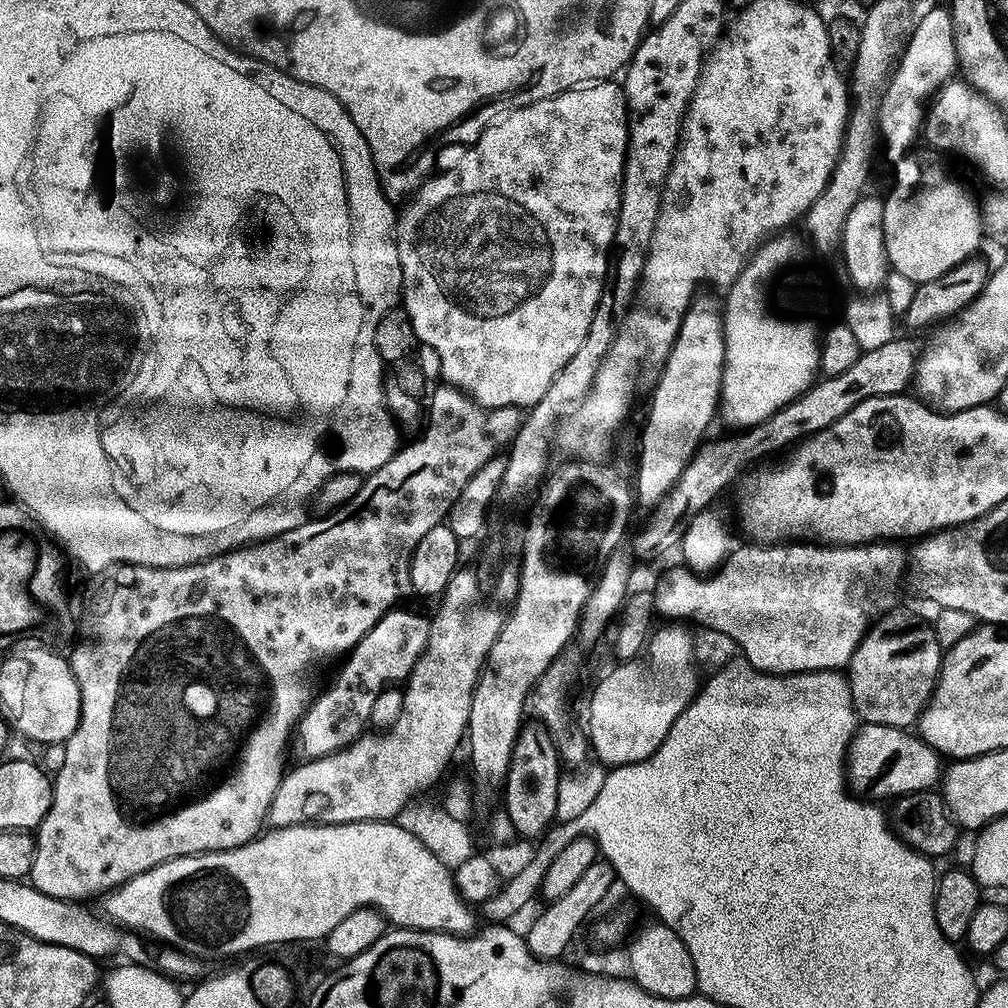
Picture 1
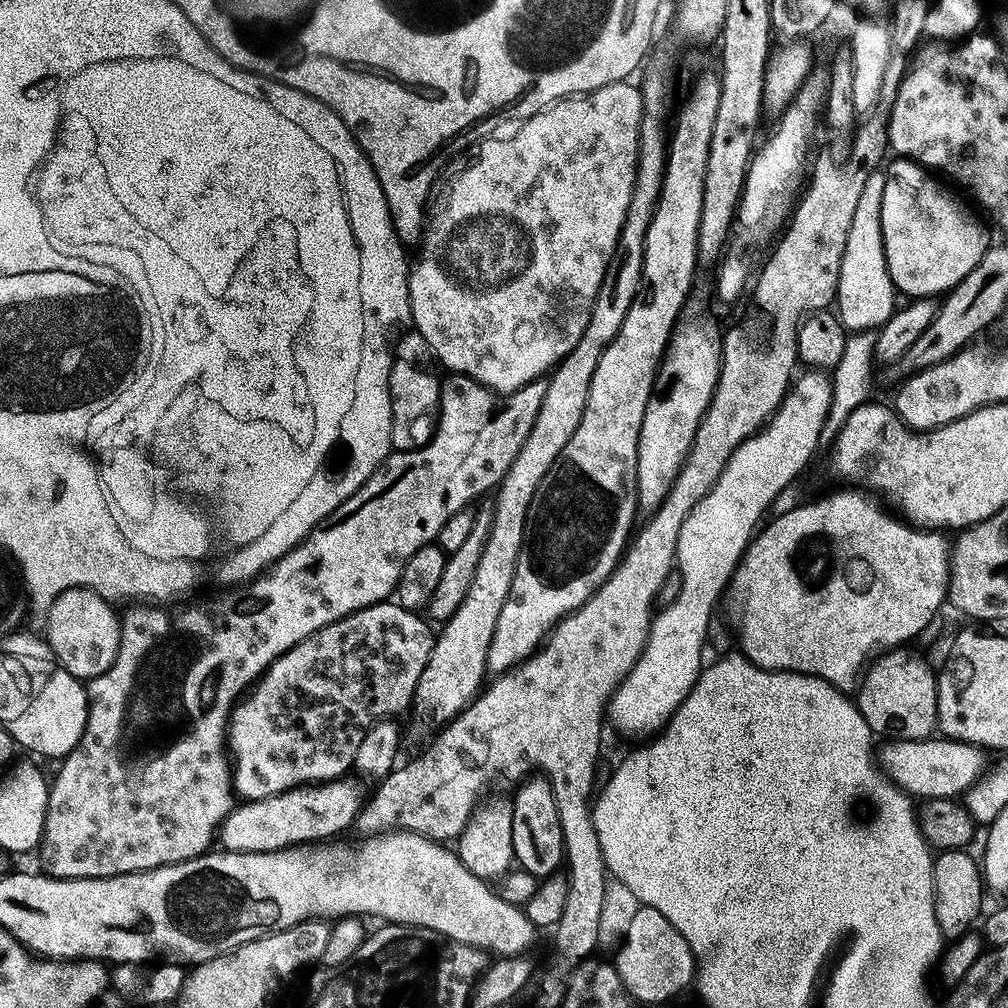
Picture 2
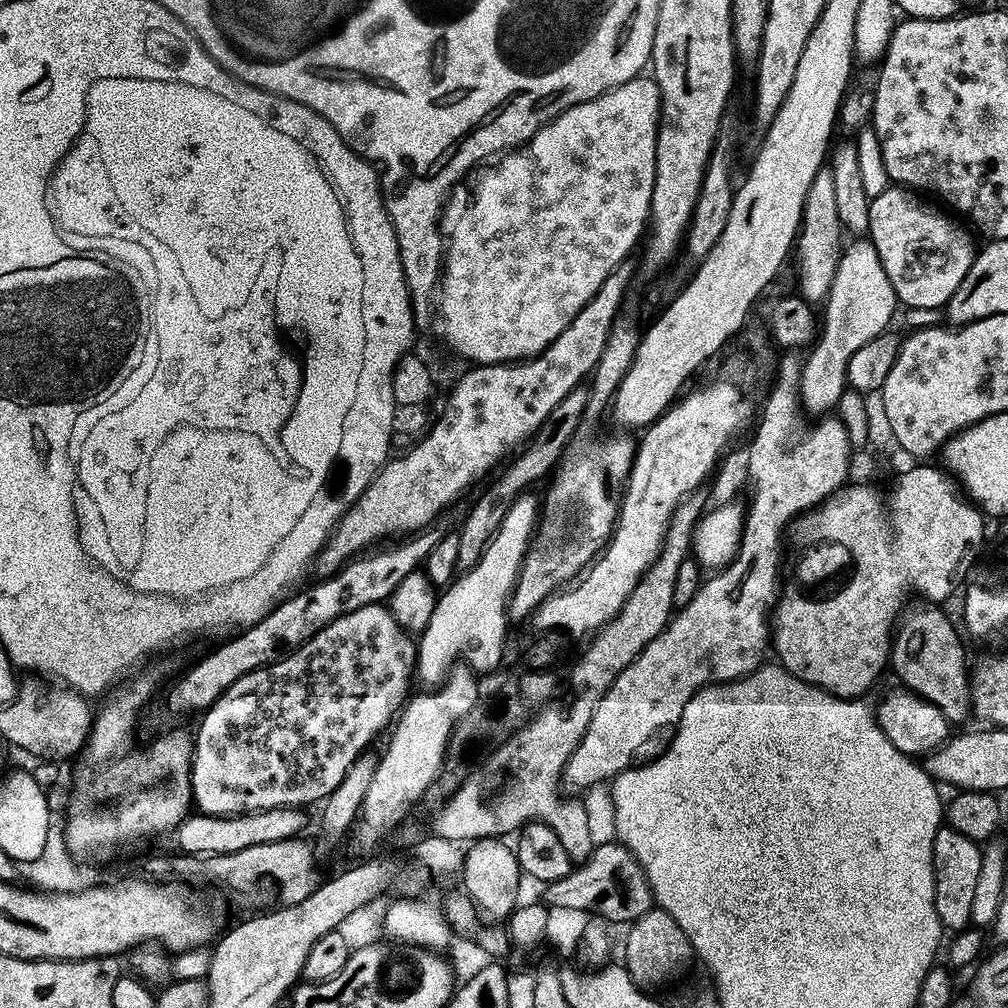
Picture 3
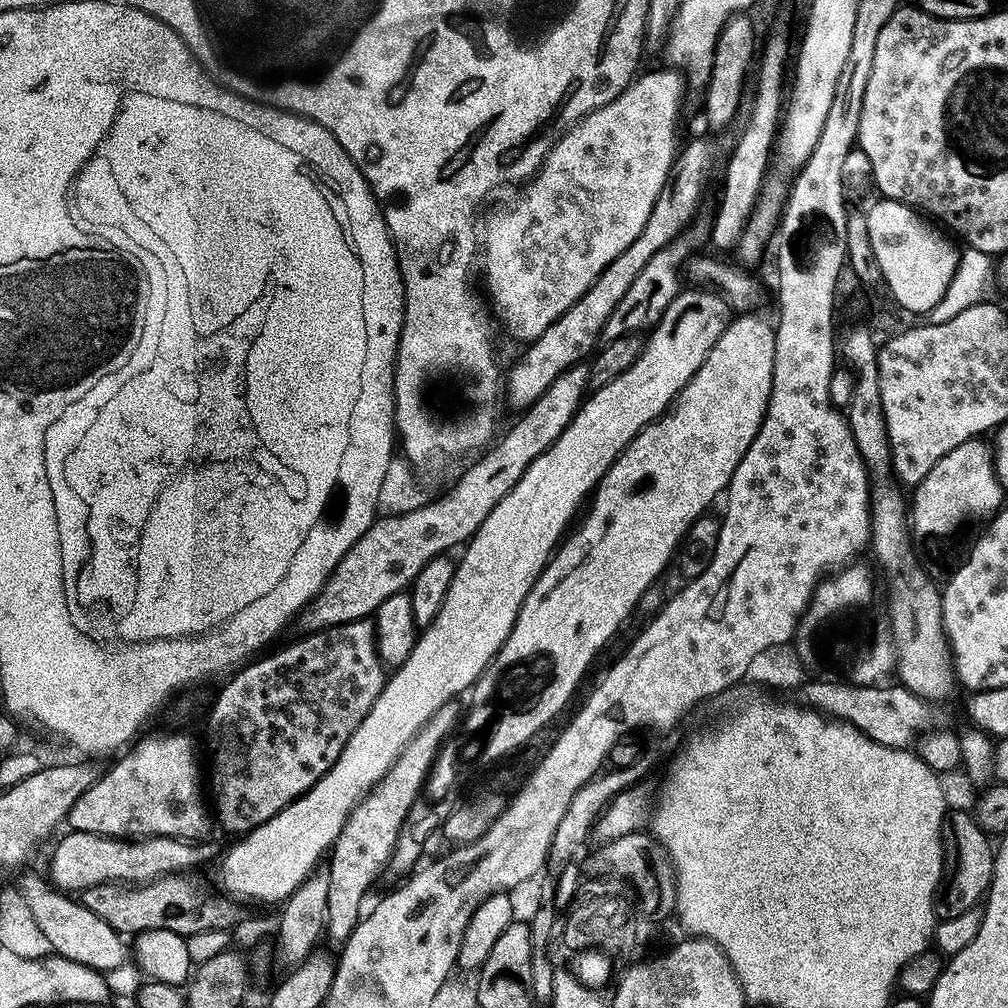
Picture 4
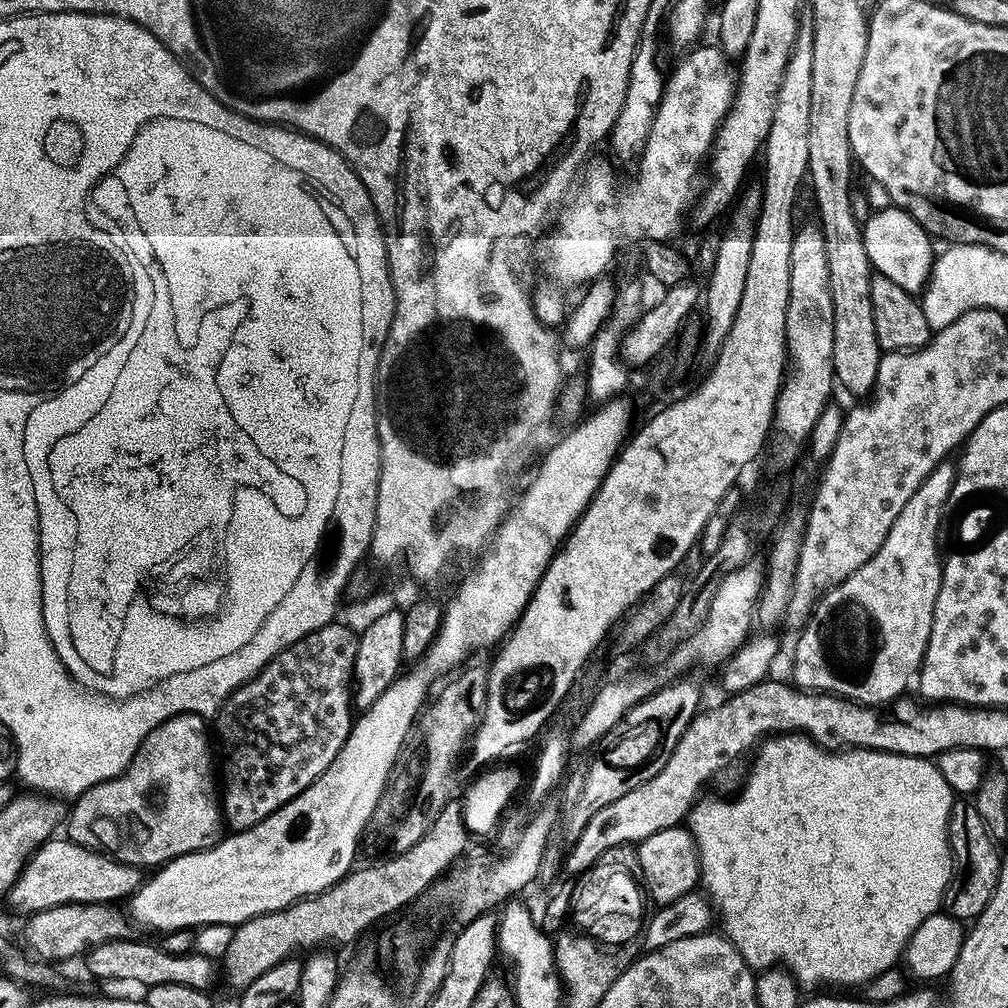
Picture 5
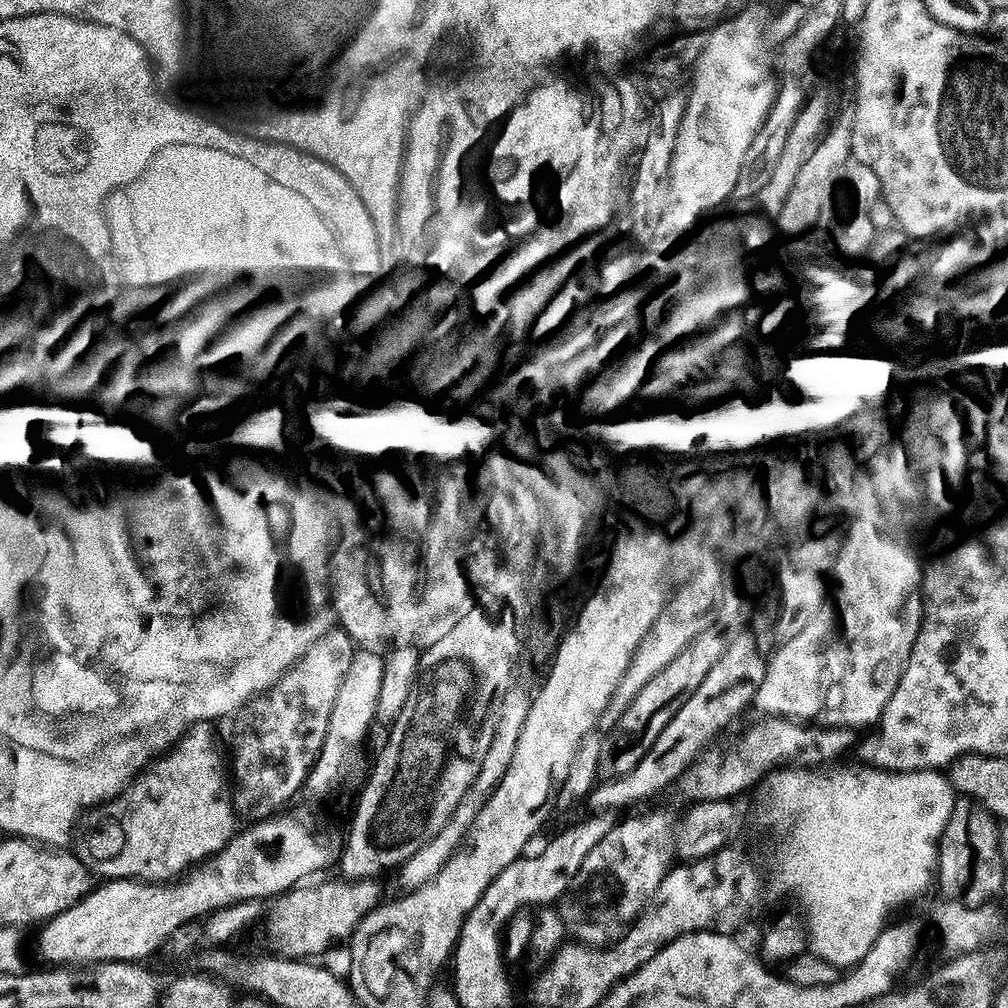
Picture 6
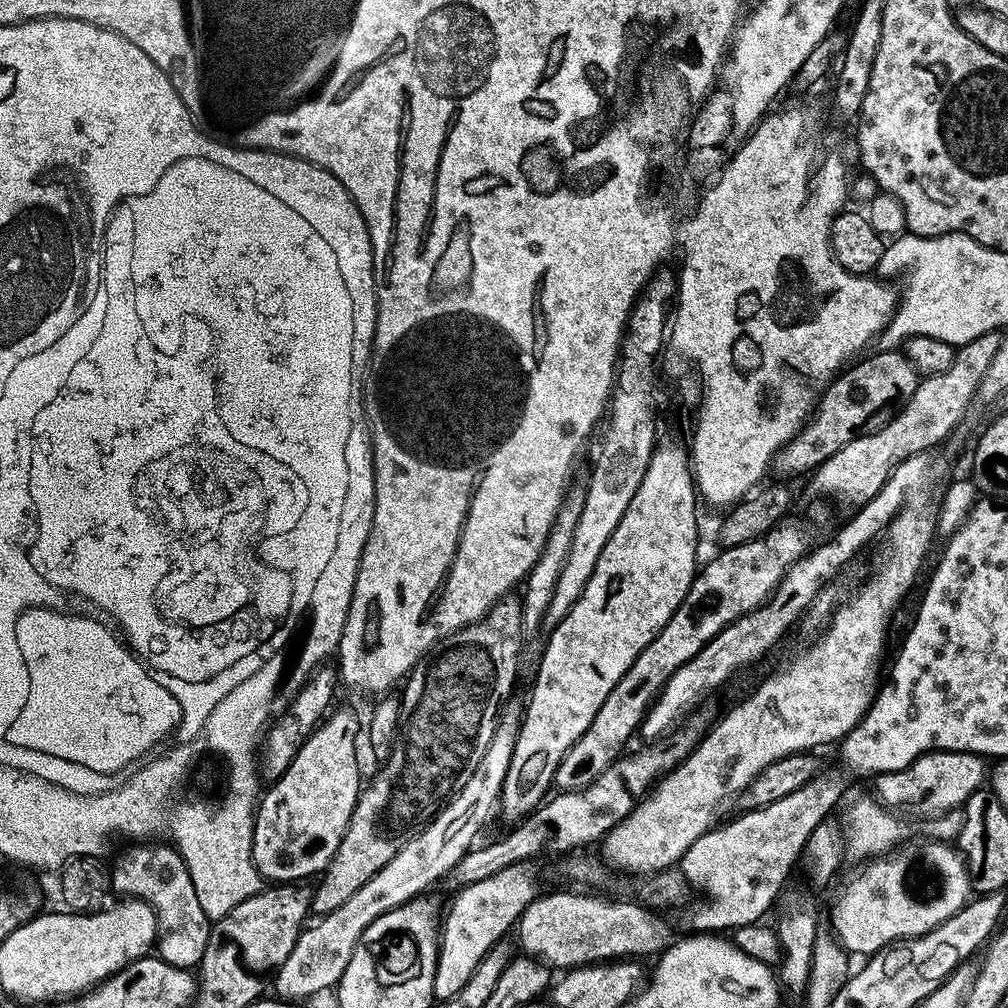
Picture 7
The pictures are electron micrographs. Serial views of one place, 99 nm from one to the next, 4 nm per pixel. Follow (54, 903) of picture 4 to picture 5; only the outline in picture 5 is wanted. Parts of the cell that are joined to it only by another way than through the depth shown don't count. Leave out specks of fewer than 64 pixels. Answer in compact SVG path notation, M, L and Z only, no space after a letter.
M117 938L115 940L108 940L105 942L105 944L97 944L95 949L92 951L89 951L87 953L87 959L89 962L90 970L93 971L93 974L95 976L95 979L97 981L101 980L129 980L132 984L141 984L142 988L144 990L153 988L154 986L160 986L162 984L178 984L180 986L194 986L195 988L202 988L205 990L211 989L211 984L215 982L216 980L216 966L218 970L218 964L215 959L212 959L209 956L203 956L199 954L189 954L187 952L183 952L182 954L170 954L165 950L164 947L162 947L159 943L156 944L147 944L144 940L136 940L137 938Z

